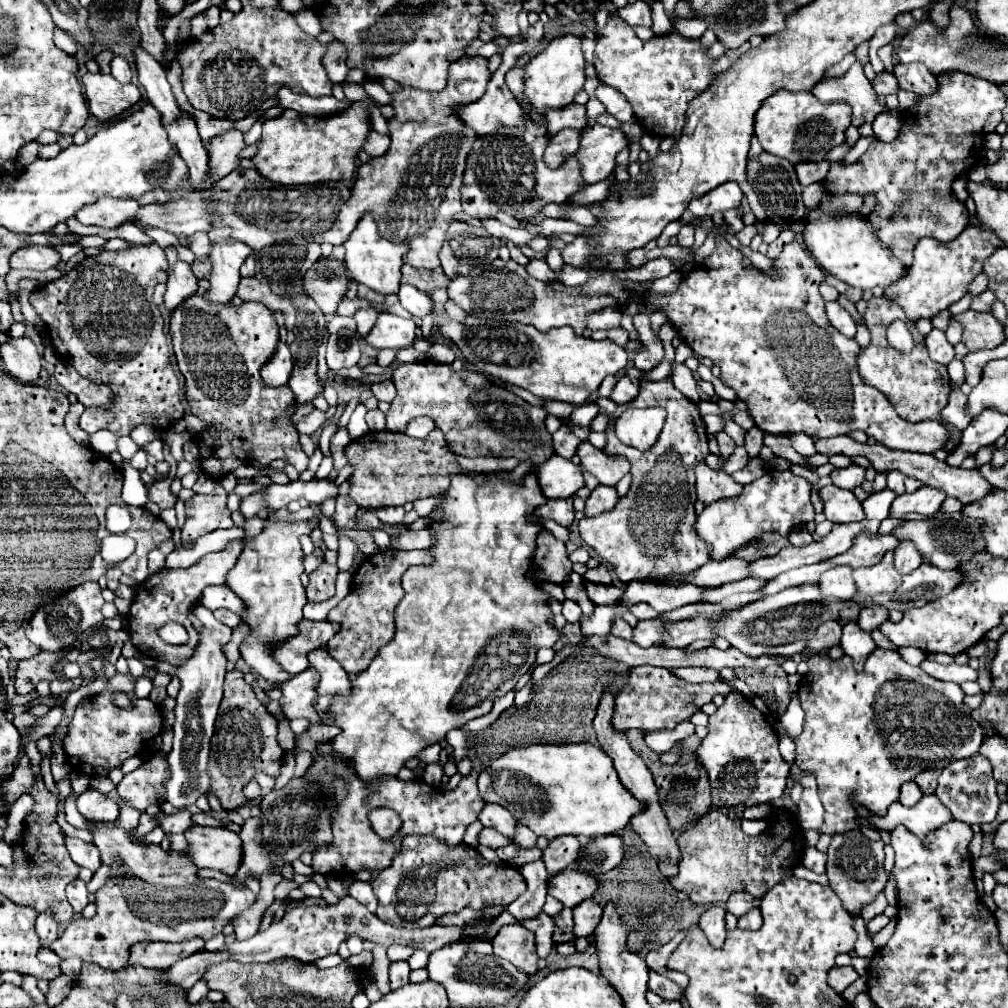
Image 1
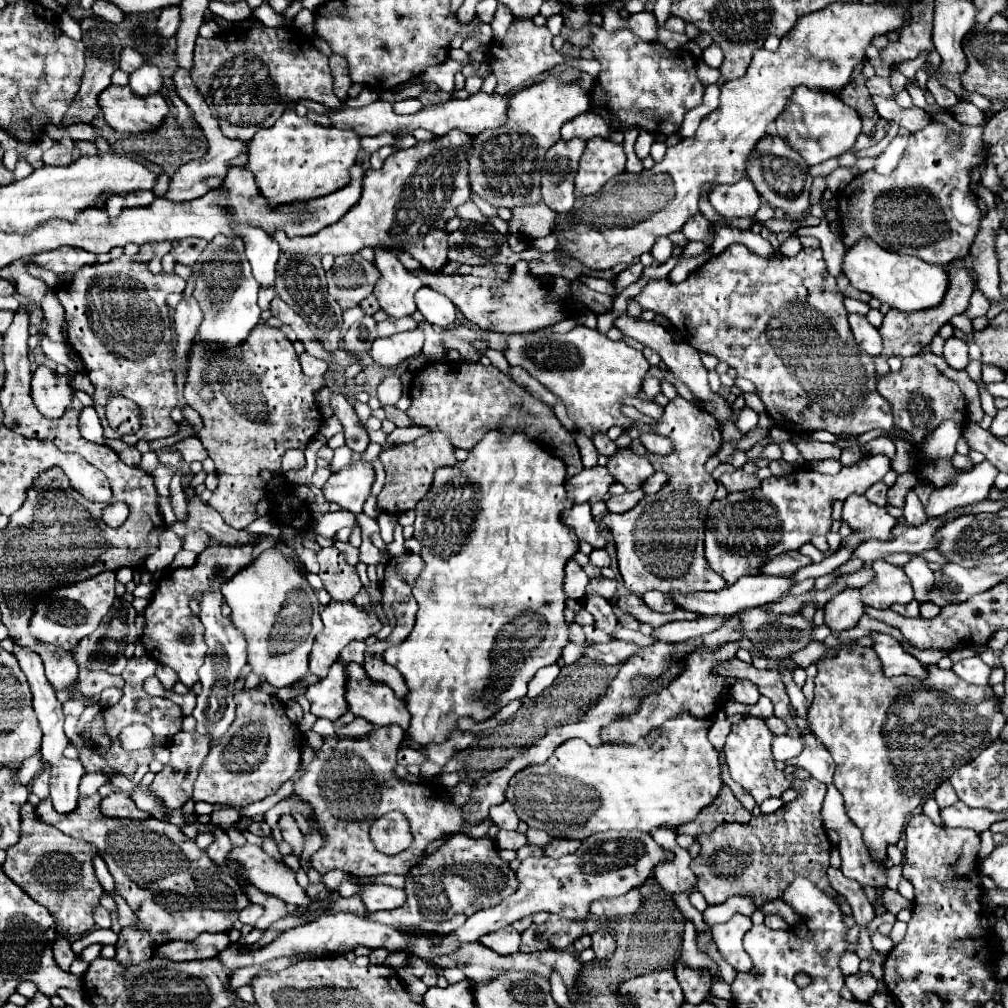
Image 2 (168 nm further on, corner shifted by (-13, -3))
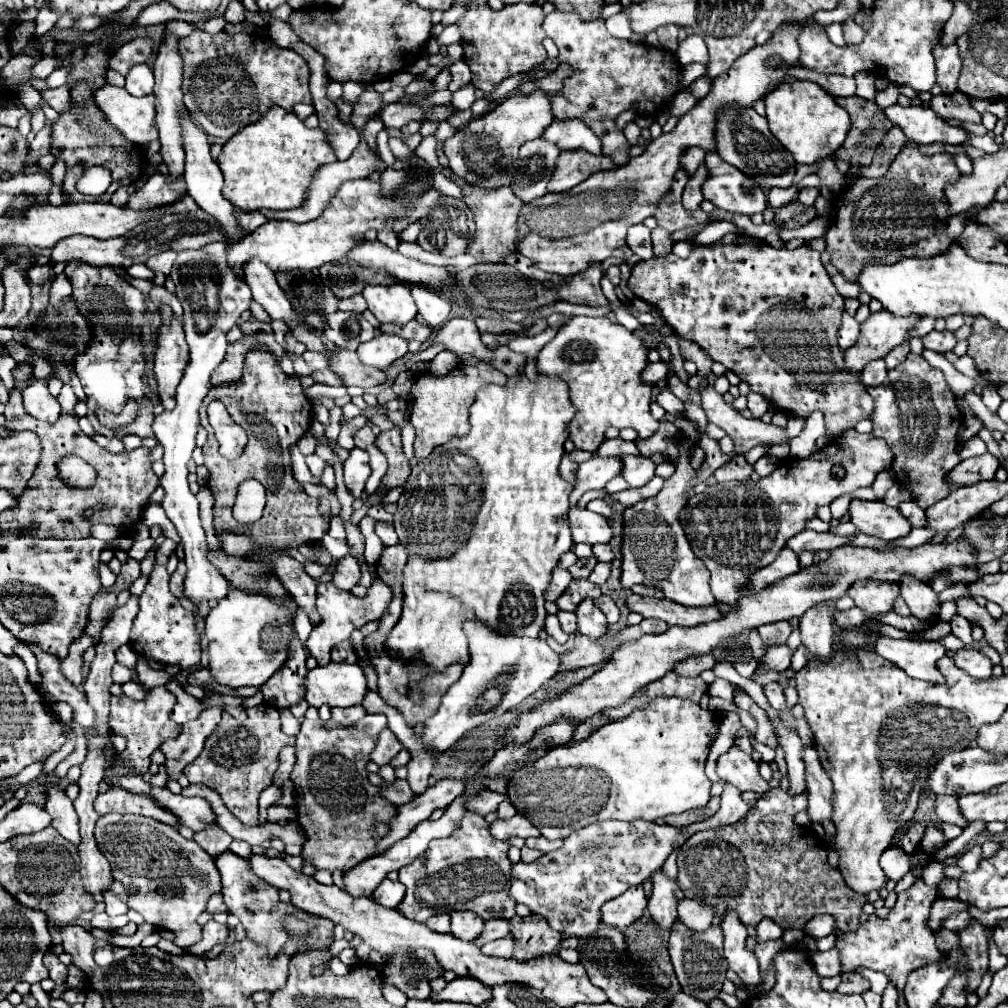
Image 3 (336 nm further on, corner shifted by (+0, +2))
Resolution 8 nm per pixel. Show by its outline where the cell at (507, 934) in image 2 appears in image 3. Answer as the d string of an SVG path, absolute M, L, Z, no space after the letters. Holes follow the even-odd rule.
M454 912L452 914L452 934L460 940L476 942L484 930L486 920L474 912Z

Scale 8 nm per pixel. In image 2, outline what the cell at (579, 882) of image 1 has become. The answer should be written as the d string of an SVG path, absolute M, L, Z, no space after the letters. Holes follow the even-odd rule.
M633 889L633 891L629 891L629 895L621 895L617 899L603 899L601 903L593 903L591 911L593 911L593 917L597 917L597 919L617 919L623 915L637 913L641 903L643 903L641 891Z

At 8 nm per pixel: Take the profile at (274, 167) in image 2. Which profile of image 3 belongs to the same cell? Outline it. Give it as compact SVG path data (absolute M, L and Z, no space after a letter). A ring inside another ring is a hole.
M272 106L258 122L248 124L240 134L232 136L218 156L224 174L222 194L240 210L288 210L304 202L306 192L322 164L336 162L332 146L326 142L324 130L308 128L294 112Z

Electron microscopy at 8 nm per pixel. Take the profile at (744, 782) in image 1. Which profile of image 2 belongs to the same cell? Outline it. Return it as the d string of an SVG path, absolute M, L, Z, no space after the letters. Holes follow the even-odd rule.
M747 715L743 723L733 725L725 743L725 757L727 757L731 779L743 785L743 789L747 789L757 803L763 803L769 797L781 797L791 787L791 783L785 779L785 773L777 771L775 761L771 757L773 737L775 735L767 729L763 719Z

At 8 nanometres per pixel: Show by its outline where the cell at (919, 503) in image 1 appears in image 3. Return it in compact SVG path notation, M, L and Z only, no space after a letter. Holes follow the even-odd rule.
M982 454L982 456L976 456L976 458L968 458L968 460L962 460L958 466L954 466L950 472L948 472L948 486L950 488L964 488L964 486L974 486L976 482L982 482L982 480L992 480L996 470L998 470L1000 462L996 456L992 454Z

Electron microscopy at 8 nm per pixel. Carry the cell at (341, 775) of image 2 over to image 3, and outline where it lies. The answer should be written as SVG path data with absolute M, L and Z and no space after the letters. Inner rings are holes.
M366 714L360 722L354 726L342 728L328 722L318 720L304 720L300 734L296 736L296 766L290 774L290 780L294 782L294 788L298 792L296 798L296 820L300 828L304 830L304 844L302 844L302 860L306 864L312 864L316 868L326 870L350 870L352 866L360 864L364 858L370 858L376 854L376 844L384 834L390 830L390 820L398 814L398 806L386 800L376 786L368 782L368 770L366 764L370 762L370 754L376 746L376 740L380 732L386 728L386 718L382 714Z

